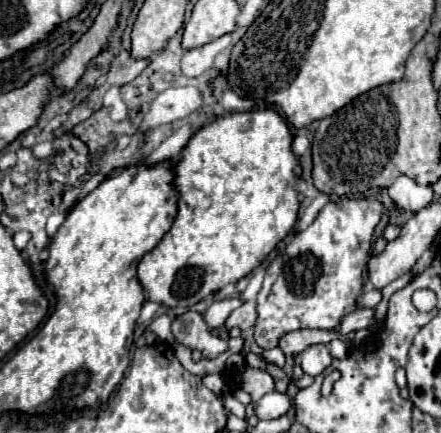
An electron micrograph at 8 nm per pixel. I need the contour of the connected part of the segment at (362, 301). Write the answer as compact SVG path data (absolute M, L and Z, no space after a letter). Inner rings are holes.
M366 288L366 292L358 298L358 304L360 306L366 306L366 308L374 308L378 306L382 300L382 290L372 290L372 288Z

